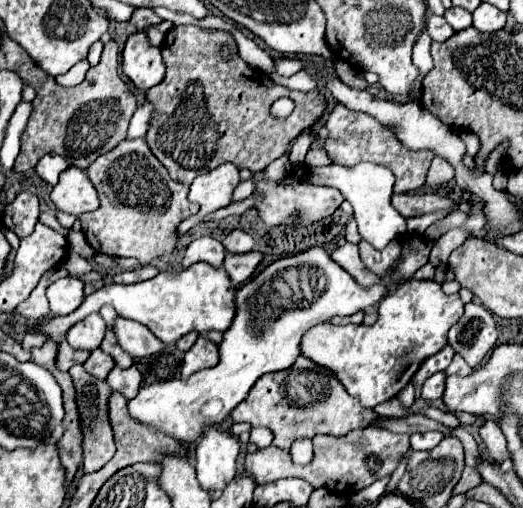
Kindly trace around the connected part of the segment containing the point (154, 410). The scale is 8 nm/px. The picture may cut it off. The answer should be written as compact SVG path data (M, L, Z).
M416 238L406 242L394 278L382 280L382 284L376 284L370 290L358 288L352 276L342 270L324 248L308 248L306 252L274 260L236 292L236 316L230 328L222 332L218 366L194 372L186 380L174 378L142 386L138 396L128 400L132 420L182 442L200 440L204 428L224 422L260 376L286 370L296 362L302 336L312 326L328 322L334 316L352 316L358 310L374 306L388 294L388 286L394 286L400 278L412 276L428 262L430 248L430 242L428 246L416 246Z

